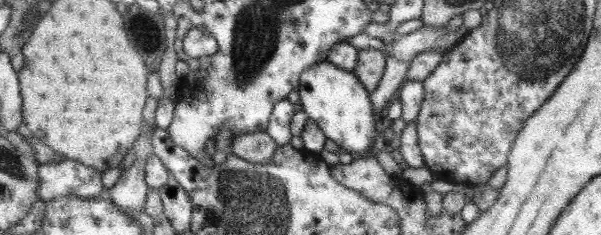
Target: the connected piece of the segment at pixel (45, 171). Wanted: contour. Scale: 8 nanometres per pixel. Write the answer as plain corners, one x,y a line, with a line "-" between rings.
64,158
40,166
39,195
45,202
60,196
95,199
104,196
100,173
82,162

